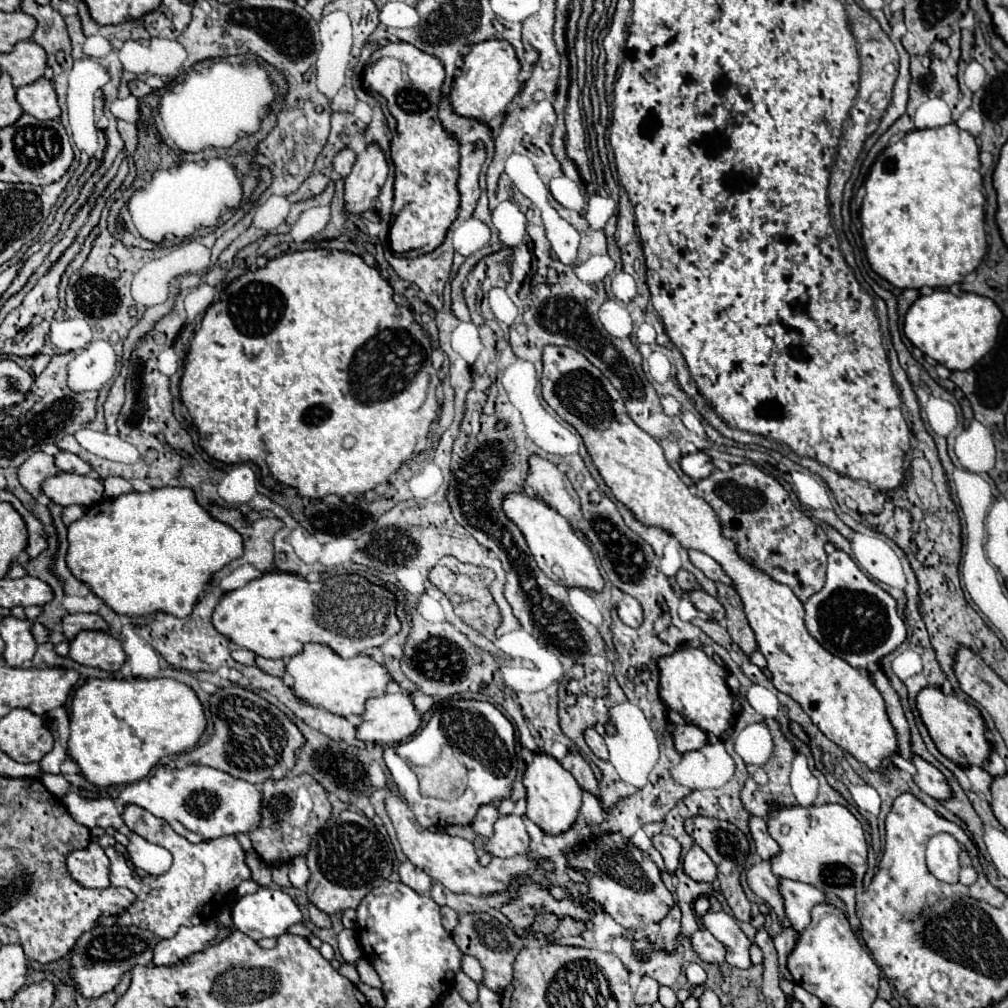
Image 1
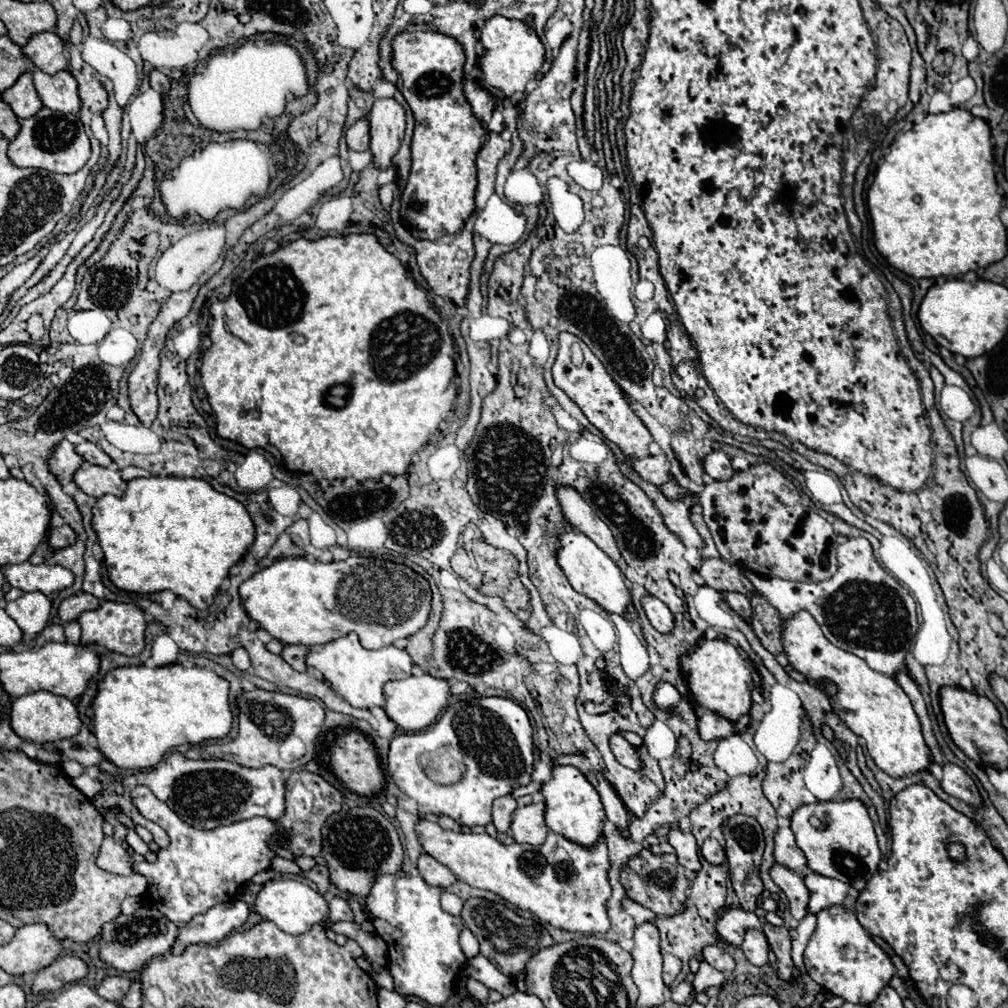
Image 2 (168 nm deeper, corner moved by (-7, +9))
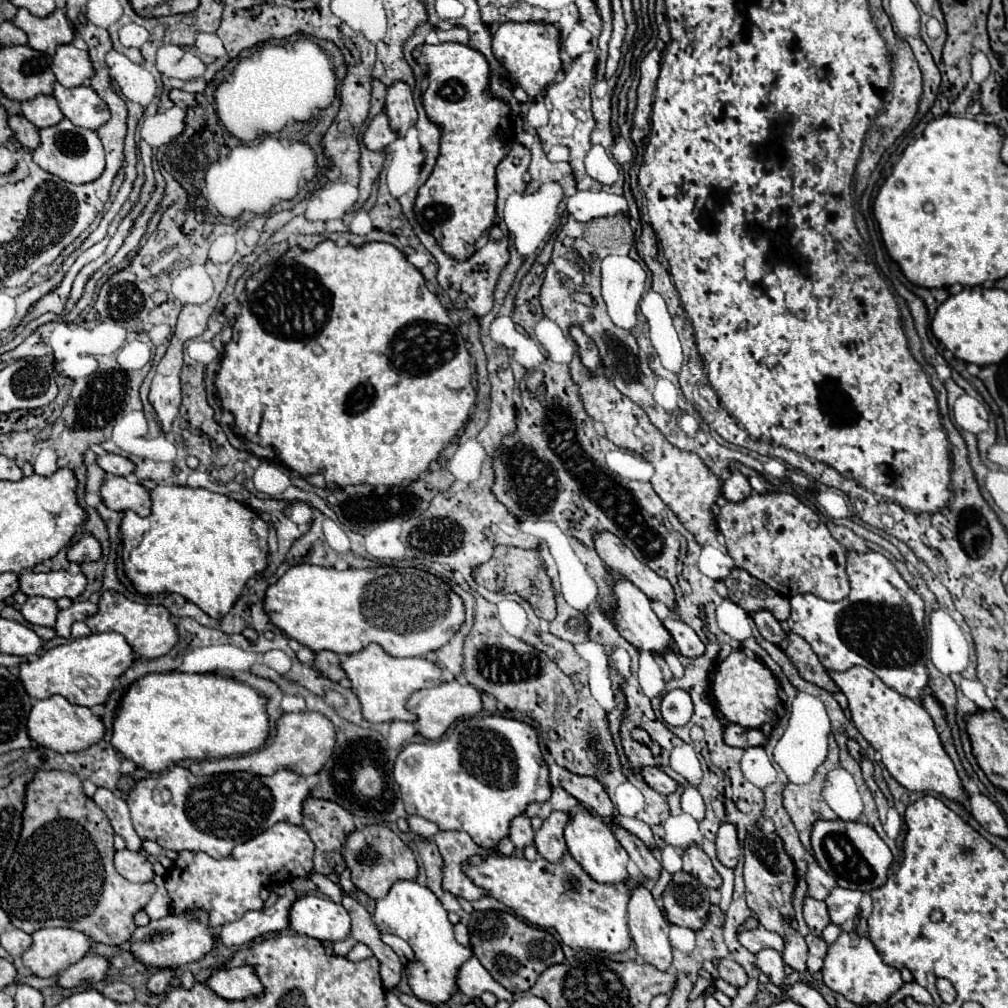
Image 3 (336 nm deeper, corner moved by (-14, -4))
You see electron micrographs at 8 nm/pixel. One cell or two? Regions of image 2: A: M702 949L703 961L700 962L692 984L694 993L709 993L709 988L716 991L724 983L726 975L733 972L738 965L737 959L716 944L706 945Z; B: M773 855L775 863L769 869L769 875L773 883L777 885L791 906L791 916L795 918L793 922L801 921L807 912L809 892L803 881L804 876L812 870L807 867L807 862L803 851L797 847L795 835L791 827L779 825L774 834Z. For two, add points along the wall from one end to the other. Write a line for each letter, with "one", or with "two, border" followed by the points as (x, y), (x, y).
A: two, border (703, 961), (706, 961), (725, 975)
B: two, border (775, 862), (777, 861), (789, 867), (803, 877)

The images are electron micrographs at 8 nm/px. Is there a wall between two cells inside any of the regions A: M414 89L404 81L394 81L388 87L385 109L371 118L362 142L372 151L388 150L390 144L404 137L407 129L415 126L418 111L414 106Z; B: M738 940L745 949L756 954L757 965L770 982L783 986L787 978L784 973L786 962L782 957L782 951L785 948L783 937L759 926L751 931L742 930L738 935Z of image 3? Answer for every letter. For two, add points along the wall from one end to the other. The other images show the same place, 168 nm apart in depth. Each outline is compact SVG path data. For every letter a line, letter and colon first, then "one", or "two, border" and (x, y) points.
A: two, border (385, 109), (390, 125), (398, 132), (399, 136)
B: two, border (781, 953), (774, 948), (768, 947), (762, 948), (757, 954)

